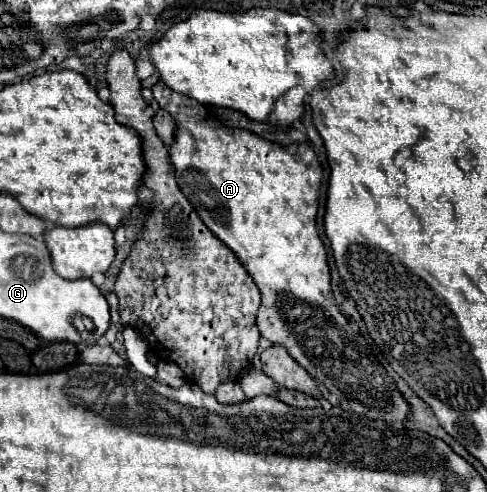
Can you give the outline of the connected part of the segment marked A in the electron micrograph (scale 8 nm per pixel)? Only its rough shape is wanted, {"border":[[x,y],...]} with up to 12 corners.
{"border":[[178,121],[180,191],[262,293],[258,329],[334,407],[404,423],[410,405],[332,295],[316,229],[322,167]]}

